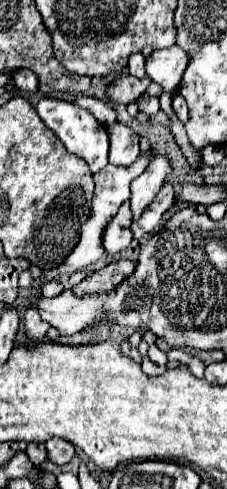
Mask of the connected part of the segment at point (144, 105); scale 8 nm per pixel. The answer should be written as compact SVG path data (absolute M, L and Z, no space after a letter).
M143 94L135 100L139 104L139 110L145 112L147 116L155 116L159 112L159 98L155 96L149 96L149 94Z

